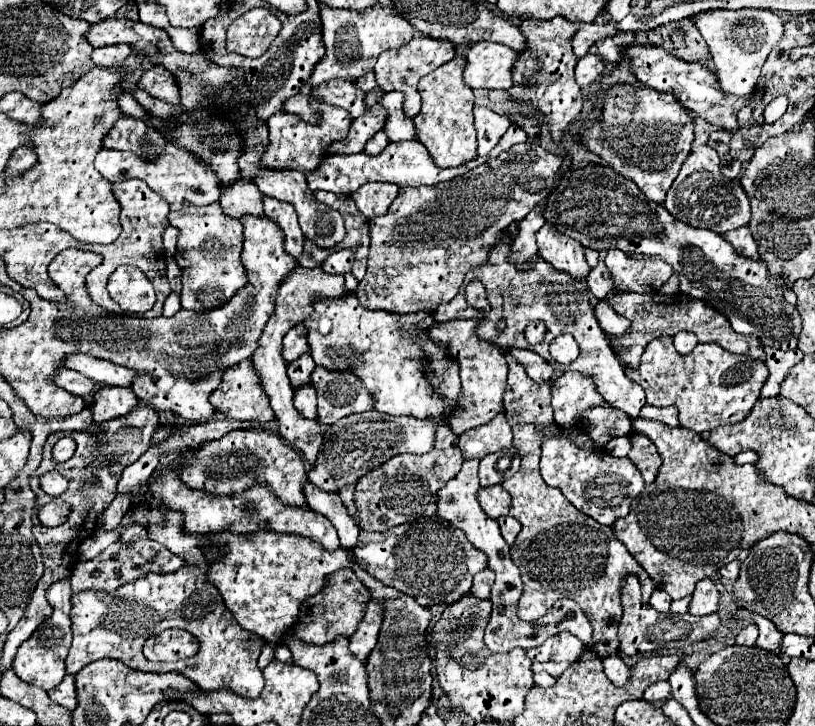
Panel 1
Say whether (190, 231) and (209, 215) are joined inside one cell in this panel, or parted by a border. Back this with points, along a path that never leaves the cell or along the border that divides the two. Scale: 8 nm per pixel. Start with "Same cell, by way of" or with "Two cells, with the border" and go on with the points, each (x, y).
Same cell, by way of (201, 222)

